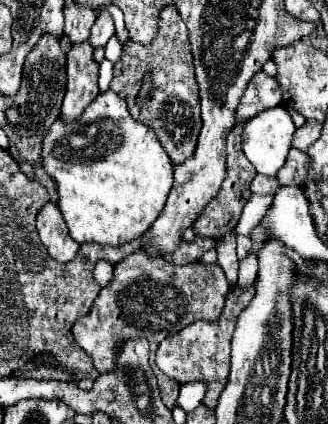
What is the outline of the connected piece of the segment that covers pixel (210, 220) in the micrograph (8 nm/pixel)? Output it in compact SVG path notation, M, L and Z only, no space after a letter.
M235 125L227 137L227 157L229 157L229 169L227 169L227 175L225 175L225 181L221 185L221 191L217 193L217 197L213 197L203 213L197 217L197 221L193 223L193 231L195 235L199 237L211 237L211 239L219 239L223 237L225 233L231 233L241 217L241 211L243 211L243 205L245 201L249 199L251 191L249 191L249 181L253 179L255 175L255 169L253 165L249 165L249 161L245 159L245 155L241 153L241 129L243 125Z

